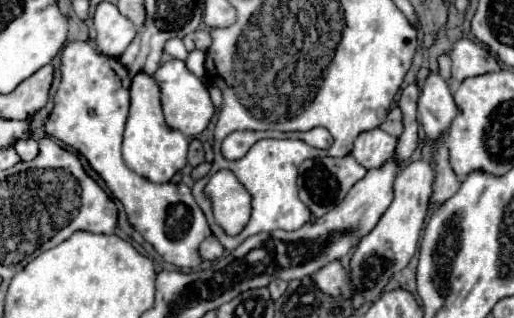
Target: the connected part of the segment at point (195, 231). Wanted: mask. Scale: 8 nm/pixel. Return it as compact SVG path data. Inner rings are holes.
M74 41L62 49L62 67L60 69L62 69L62 83L56 91L58 101L56 101L56 107L50 113L48 121L44 123L44 131L48 135L60 139L62 143L74 147L80 155L84 155L88 159L88 163L94 167L94 171L98 171L98 175L106 181L110 191L116 195L116 199L122 201L130 223L144 235L144 239L156 249L156 253L166 263L172 263L176 267L198 267L202 261L202 257L198 253L198 245L210 235L210 227L206 223L202 209L196 205L192 193L188 193L188 187L174 185L174 183L162 183L162 185L150 183L148 179L130 171L122 159L122 151L120 151L122 149L122 133L124 133L128 105L130 105L128 89L122 85L122 77L130 77L126 73L126 67L120 65L118 59L102 55L100 51L90 47L90 43Z

